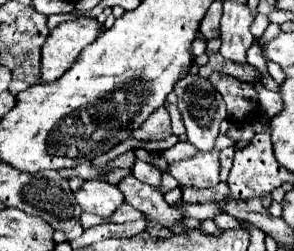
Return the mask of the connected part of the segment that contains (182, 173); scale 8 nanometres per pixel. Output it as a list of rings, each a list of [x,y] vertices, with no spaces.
[[[196,152],[194,156],[178,162],[170,162],[166,174],[170,174],[182,186],[210,188],[220,182],[218,152]]]

